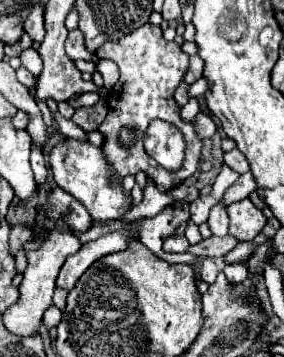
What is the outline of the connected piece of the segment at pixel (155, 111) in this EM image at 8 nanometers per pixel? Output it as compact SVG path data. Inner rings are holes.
M147 22L147 24L139 26L135 32L127 34L125 38L103 44L95 54L99 60L113 60L119 66L119 74L121 74L119 82L111 88L111 96L107 98L109 114L103 120L103 124L99 126L99 132L105 134L103 150L107 152L107 158L111 160L117 176L125 178L127 174L137 174L139 170L143 170L147 176L151 176L155 180L155 184L161 192L167 192L177 182L183 182L185 178L195 174L195 170L201 164L203 140L197 136L195 124L181 118L181 106L173 98L175 88L183 82L187 68L189 68L189 56L181 50L181 46L177 42L167 42L163 38L163 30L159 26L153 26ZM155 118L167 120L167 122L175 124L177 128L181 128L181 132L187 140L183 168L179 172L175 172L175 176L171 176L171 172L165 172L163 168L159 168L159 164L155 164L155 160L145 152L145 146L143 146L145 130L149 128L149 124Z

